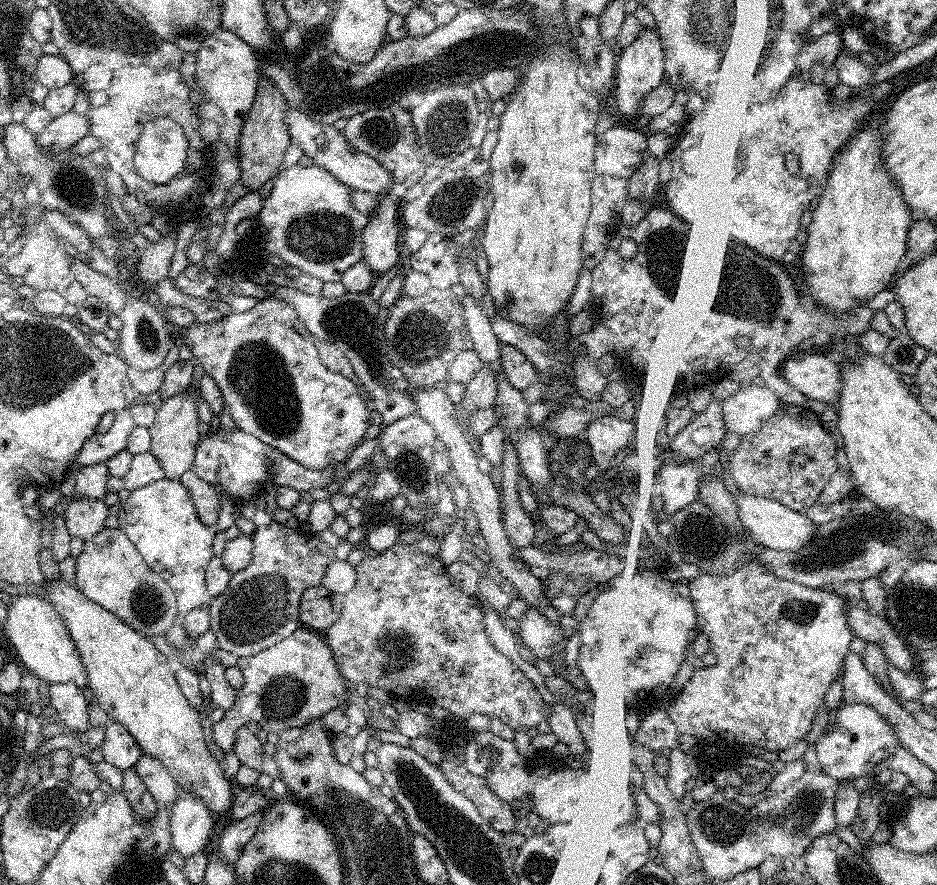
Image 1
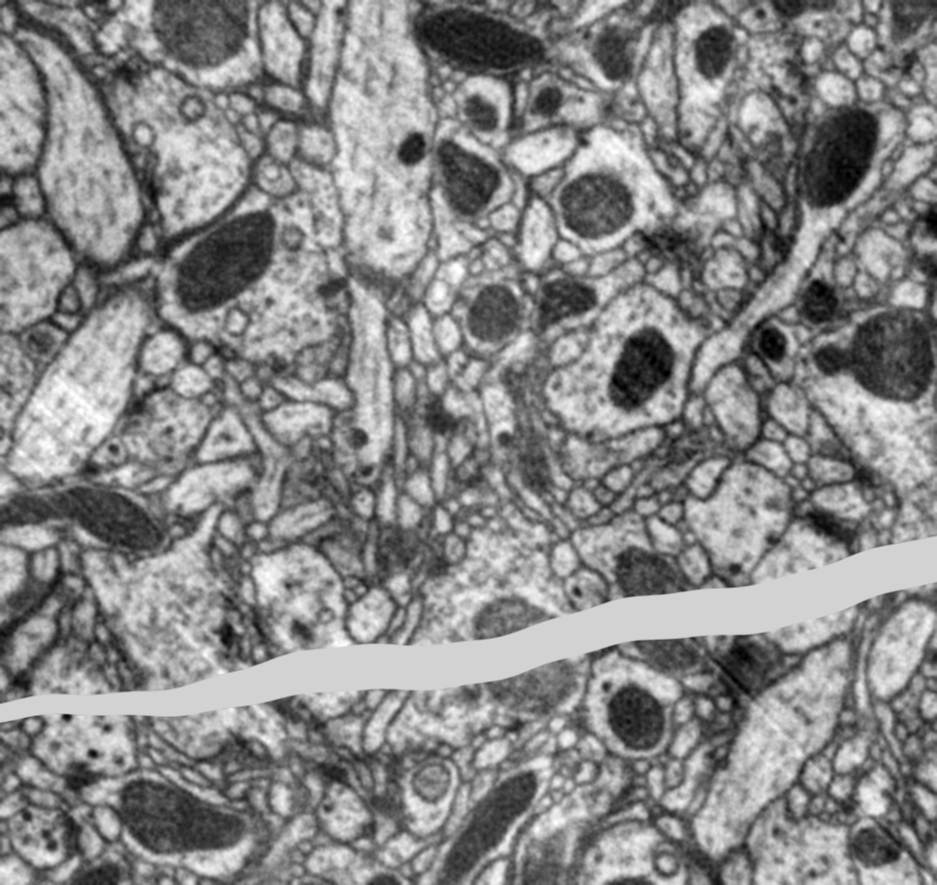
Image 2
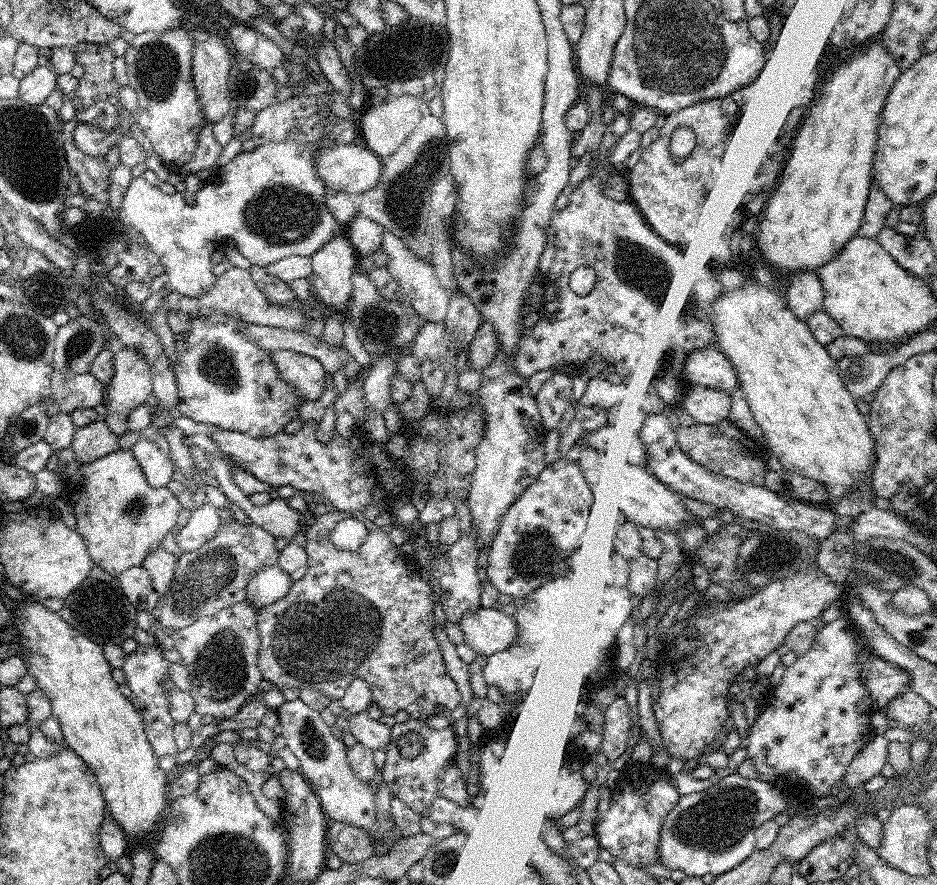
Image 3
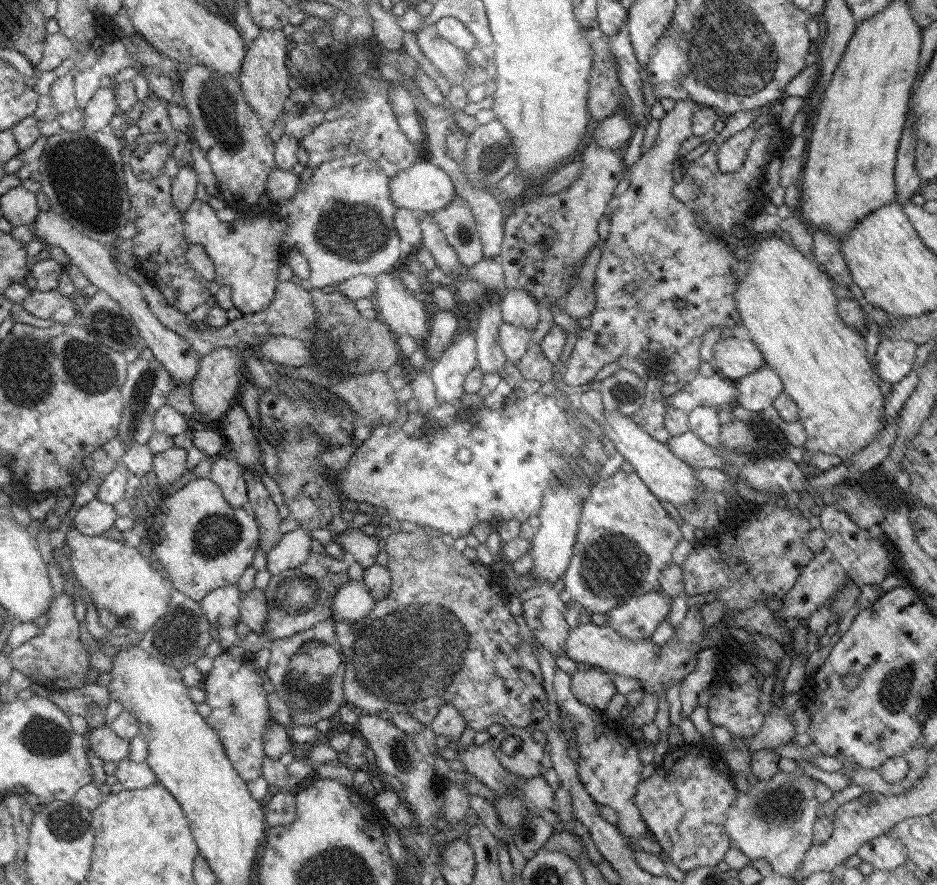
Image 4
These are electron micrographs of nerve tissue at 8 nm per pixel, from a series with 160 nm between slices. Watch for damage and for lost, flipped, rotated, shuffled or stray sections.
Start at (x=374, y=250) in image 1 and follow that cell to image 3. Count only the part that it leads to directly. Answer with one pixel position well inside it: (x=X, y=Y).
(x=334, y=265)

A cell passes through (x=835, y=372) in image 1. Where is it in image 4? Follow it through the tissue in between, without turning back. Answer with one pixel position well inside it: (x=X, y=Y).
(x=735, y=358)

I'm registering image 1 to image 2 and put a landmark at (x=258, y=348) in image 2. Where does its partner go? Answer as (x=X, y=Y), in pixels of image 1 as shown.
(x=689, y=368)

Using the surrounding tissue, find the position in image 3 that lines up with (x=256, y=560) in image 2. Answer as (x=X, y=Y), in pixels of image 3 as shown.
(x=627, y=589)

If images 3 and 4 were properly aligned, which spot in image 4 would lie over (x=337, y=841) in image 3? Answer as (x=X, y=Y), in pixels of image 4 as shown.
(x=439, y=860)

